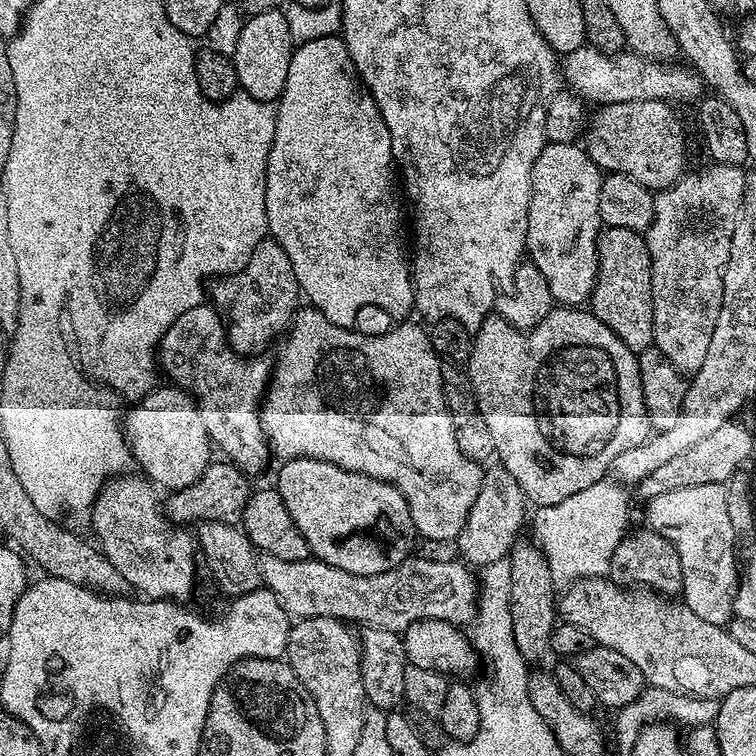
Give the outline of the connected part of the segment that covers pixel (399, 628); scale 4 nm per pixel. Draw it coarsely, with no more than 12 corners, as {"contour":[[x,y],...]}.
{"contour":[[261,555],[292,618],[401,634],[476,618],[478,580],[418,556],[373,576]]}

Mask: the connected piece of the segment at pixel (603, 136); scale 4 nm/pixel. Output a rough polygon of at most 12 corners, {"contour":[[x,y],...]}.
{"contour":[[667,100],[597,107],[586,151],[650,190],[686,175]]}

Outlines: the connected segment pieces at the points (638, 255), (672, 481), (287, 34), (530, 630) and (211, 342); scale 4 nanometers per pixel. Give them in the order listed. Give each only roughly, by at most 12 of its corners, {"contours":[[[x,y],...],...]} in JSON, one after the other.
{"contours":[[[605,227],[590,311],[637,354],[653,347],[647,239]],[[729,422],[634,485],[634,496],[727,485],[752,456]],[[283,9],[247,17],[232,57],[239,89],[277,101],[295,45]],[[512,548],[510,616],[526,662],[551,647],[556,583],[539,549]],[[207,303],[160,340],[158,364],[217,449],[255,478],[270,461],[264,358],[228,347]]]}

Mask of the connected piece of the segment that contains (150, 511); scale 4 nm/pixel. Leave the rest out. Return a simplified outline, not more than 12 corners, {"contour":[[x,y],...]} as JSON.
{"contour":[[140,474],[92,505],[95,543],[141,597],[187,601],[193,533]]}

